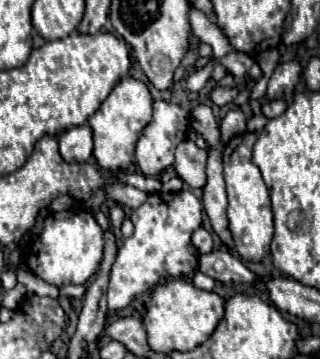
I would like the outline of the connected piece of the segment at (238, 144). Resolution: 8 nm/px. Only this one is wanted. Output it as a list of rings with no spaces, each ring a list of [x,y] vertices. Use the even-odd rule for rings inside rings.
[[[241,133],[233,137],[223,149],[223,177],[227,183],[227,221],[233,237],[233,249],[247,261],[261,261],[269,253],[273,239],[273,211],[271,197],[261,179],[259,167],[253,163],[253,145],[259,133]]]

